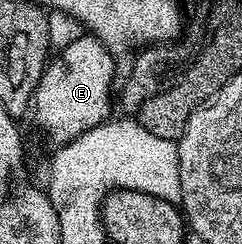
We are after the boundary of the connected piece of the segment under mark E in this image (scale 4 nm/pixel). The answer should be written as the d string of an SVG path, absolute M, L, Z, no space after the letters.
M82 33L77 41L60 48L48 60L34 90L31 111L37 114L38 125L49 134L53 145L70 143L83 132L110 118L109 90L113 87L113 59L114 52L105 44L100 43L94 35Z

